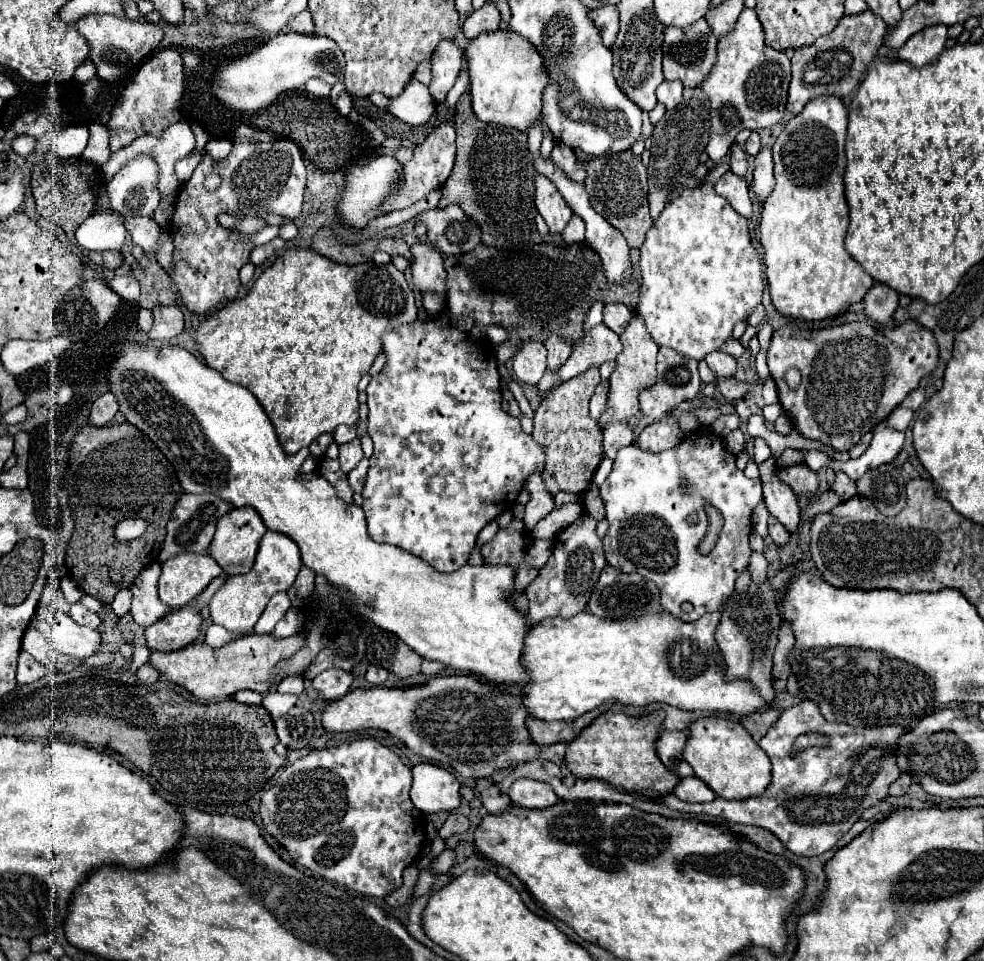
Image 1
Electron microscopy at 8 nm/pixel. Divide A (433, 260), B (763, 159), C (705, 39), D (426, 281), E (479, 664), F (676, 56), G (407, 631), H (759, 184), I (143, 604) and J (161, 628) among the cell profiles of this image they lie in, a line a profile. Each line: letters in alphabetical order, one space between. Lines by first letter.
A D
B H
C F
E G
I
J

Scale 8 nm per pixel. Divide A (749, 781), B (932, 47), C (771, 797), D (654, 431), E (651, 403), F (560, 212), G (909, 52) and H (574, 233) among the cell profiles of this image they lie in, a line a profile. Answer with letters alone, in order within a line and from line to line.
A
B G
C
D
E
F
H

